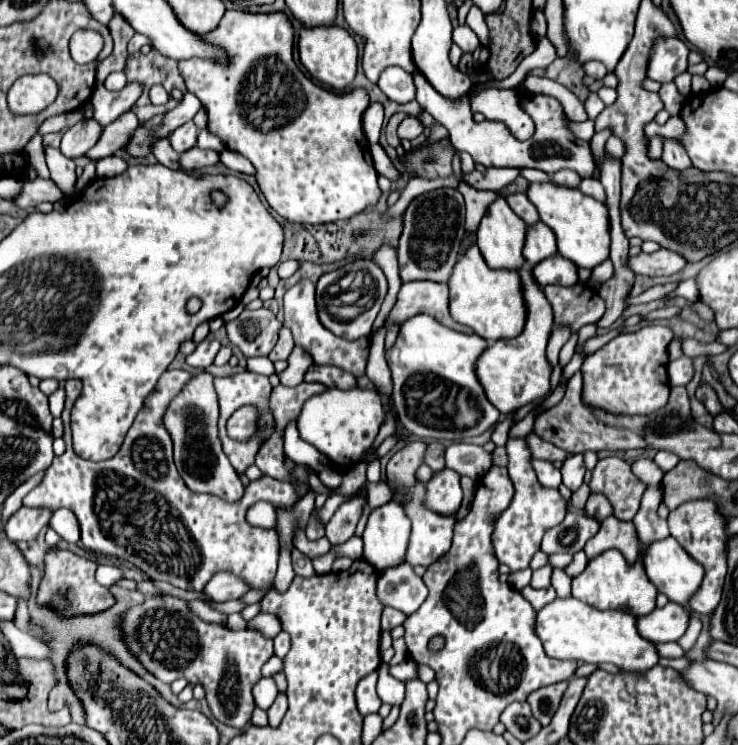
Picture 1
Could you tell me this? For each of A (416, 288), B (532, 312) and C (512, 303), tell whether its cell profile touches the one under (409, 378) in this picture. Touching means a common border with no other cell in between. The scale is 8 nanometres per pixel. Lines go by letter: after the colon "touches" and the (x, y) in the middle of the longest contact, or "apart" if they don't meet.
A: touches (437, 321)
B: touches (481, 384)
C: touches (481, 337)

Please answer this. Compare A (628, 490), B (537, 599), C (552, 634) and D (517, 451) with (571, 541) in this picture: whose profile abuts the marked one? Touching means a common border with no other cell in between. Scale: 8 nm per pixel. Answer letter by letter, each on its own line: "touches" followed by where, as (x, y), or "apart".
A: apart
B: apart
C: apart
D: touches (551, 528)

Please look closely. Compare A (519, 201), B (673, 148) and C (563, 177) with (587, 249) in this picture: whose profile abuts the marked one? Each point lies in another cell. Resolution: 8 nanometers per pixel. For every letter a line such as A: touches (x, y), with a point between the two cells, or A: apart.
A: touches (533, 205)
B: apart
C: touches (563, 185)

